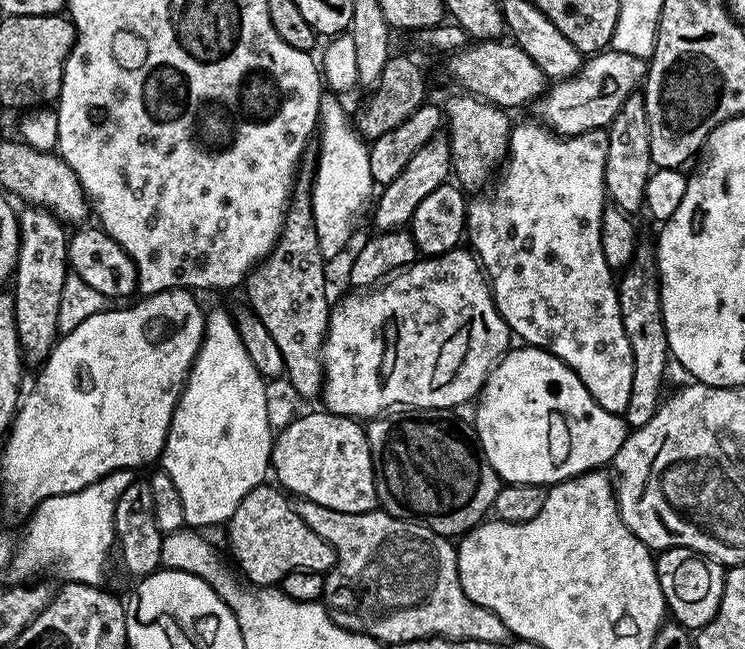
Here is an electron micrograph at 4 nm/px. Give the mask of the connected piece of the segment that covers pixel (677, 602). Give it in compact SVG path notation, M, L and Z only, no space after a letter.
M665 548L655 557L656 573L671 619L689 630L705 628L718 614L724 589L725 565L689 548Z

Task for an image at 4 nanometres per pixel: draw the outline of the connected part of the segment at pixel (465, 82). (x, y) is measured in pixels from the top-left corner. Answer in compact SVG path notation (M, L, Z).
M511 39L476 40L467 48L453 52L447 57L448 72L471 95L498 105L505 110L520 108L523 104L531 105L540 99L546 91L546 77L538 66L534 66L534 58L526 54Z

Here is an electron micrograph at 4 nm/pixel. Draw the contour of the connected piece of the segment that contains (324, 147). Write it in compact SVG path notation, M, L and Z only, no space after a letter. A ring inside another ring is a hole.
M332 94L321 95L320 118L318 121L318 140L320 136L320 157L316 160L316 181L310 184L312 193L312 213L314 214L314 226L318 230L318 242L322 254L326 258L336 256L352 240L352 227L356 224L356 215L364 208L364 203L369 200L374 192L374 181L370 174L369 145L363 136L356 131L353 117L336 101Z

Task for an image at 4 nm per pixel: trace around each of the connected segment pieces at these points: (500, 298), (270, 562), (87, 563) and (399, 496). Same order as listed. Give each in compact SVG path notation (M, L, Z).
M539 123L519 124L513 127L508 137L508 154L503 165L504 177L497 179L491 185L492 192L485 191L476 194L468 201L468 227L471 251L480 262L484 275L488 277L488 284L492 288L492 297L496 303L498 314L508 324L509 333L513 337L521 336L525 345L534 348L547 348L554 354L586 386L586 390L602 406L602 410L613 414L622 414L630 402L630 382L634 382L634 354L630 350L630 338L626 338L626 326L622 326L622 310L618 306L618 280L611 266L606 262L606 254L602 254L602 214L606 207L606 193L604 191L604 171L606 170L606 146L608 145L607 131L597 130L583 132L577 136L559 137L551 128Z
M265 482L250 490L250 494L238 502L238 510L226 521L228 544L243 579L252 586L276 586L294 570L331 572L336 567L336 551L330 542L318 538L318 534L302 522L293 501L279 487L270 485Z
M120 469L103 476L90 486L77 492L51 496L37 504L31 513L32 522L24 541L15 549L6 575L12 582L28 582L39 577L39 572L47 568L61 568L69 581L78 584L99 585L100 575L108 564L108 551L113 551L116 543L114 530L114 510L118 498L130 482L135 480L131 469Z
M443 408L404 410L399 414L381 414L369 419L366 424L366 431L368 434L370 454L372 455L374 474L376 475L376 498L379 507L383 509L383 511L389 512L390 515L396 516L400 520L415 520L426 525L430 530L434 530L438 534L449 538L459 538L463 536L465 532L476 527L477 524L481 523L481 521L493 511L492 503L498 494L498 490L502 487L502 481L490 466L490 462L484 457L484 451L480 448L480 442L476 438L475 431L473 431L465 421L461 420L459 415L453 414L451 411Z

